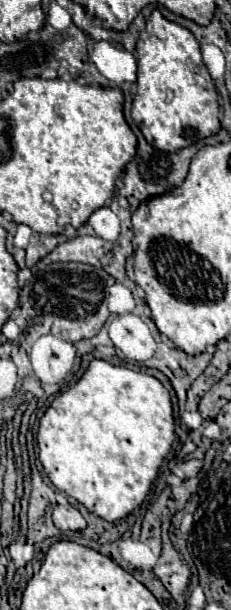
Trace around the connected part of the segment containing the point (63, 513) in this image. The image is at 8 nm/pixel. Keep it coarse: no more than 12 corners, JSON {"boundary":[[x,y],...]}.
{"boundary":[[72,504],[52,512],[56,528],[84,530],[86,520]]}

